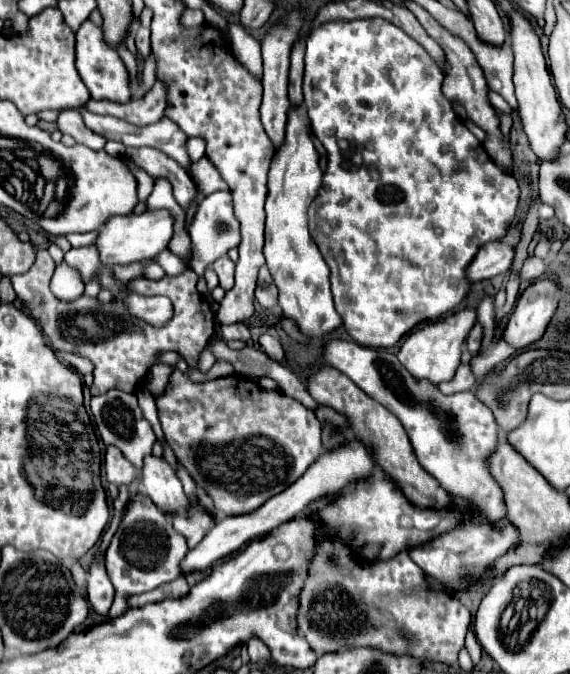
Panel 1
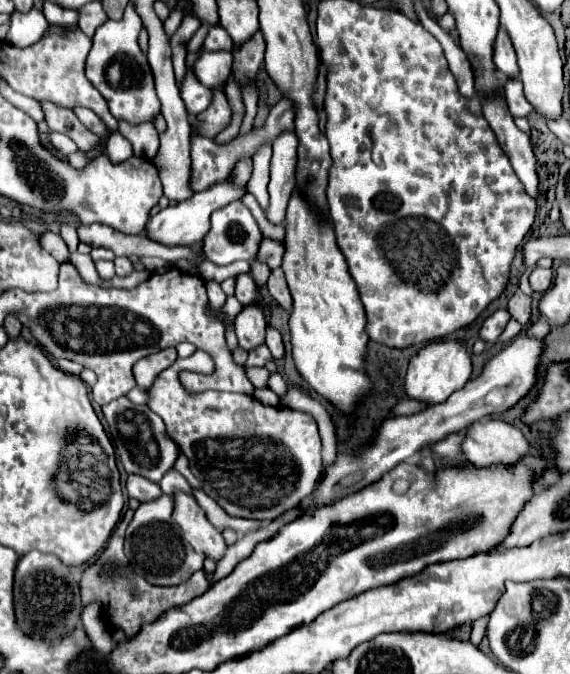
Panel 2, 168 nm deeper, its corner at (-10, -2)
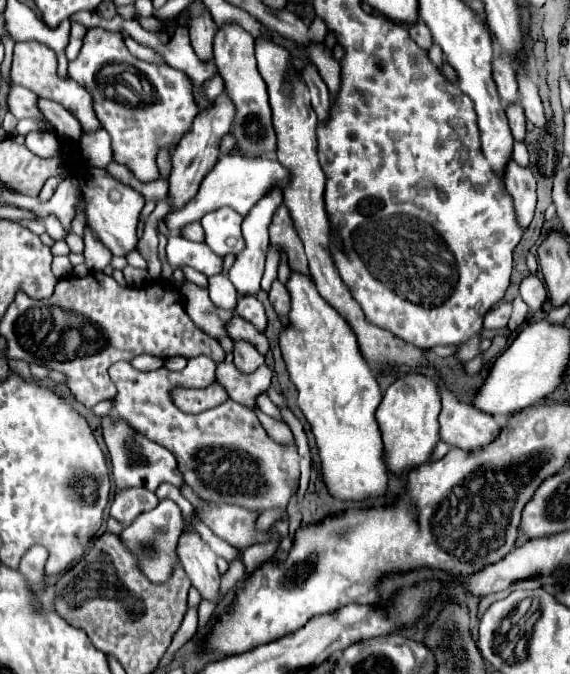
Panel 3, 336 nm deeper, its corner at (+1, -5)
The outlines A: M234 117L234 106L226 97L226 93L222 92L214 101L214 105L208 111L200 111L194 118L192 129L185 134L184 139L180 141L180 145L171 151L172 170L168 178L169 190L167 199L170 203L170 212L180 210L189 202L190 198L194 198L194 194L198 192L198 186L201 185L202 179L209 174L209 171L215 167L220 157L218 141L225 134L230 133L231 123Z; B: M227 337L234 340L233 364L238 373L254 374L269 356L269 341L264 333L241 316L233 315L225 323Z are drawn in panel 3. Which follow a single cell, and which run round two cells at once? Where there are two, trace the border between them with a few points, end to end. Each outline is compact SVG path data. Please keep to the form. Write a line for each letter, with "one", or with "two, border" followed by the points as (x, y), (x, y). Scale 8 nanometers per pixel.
A: one
B: two, border (234, 341), (247, 341), (266, 356)

